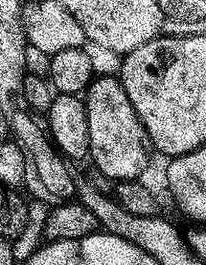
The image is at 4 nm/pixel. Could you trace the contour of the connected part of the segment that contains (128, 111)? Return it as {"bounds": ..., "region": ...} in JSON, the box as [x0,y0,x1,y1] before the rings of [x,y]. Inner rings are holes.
{"bounds":[85,77,149,182],"region":[[[118,77],[92,78],[85,91],[87,115],[89,116],[89,155],[94,169],[100,170],[115,182],[124,182],[130,178],[138,179],[147,166],[149,143],[147,133],[129,100],[125,88]]]}

